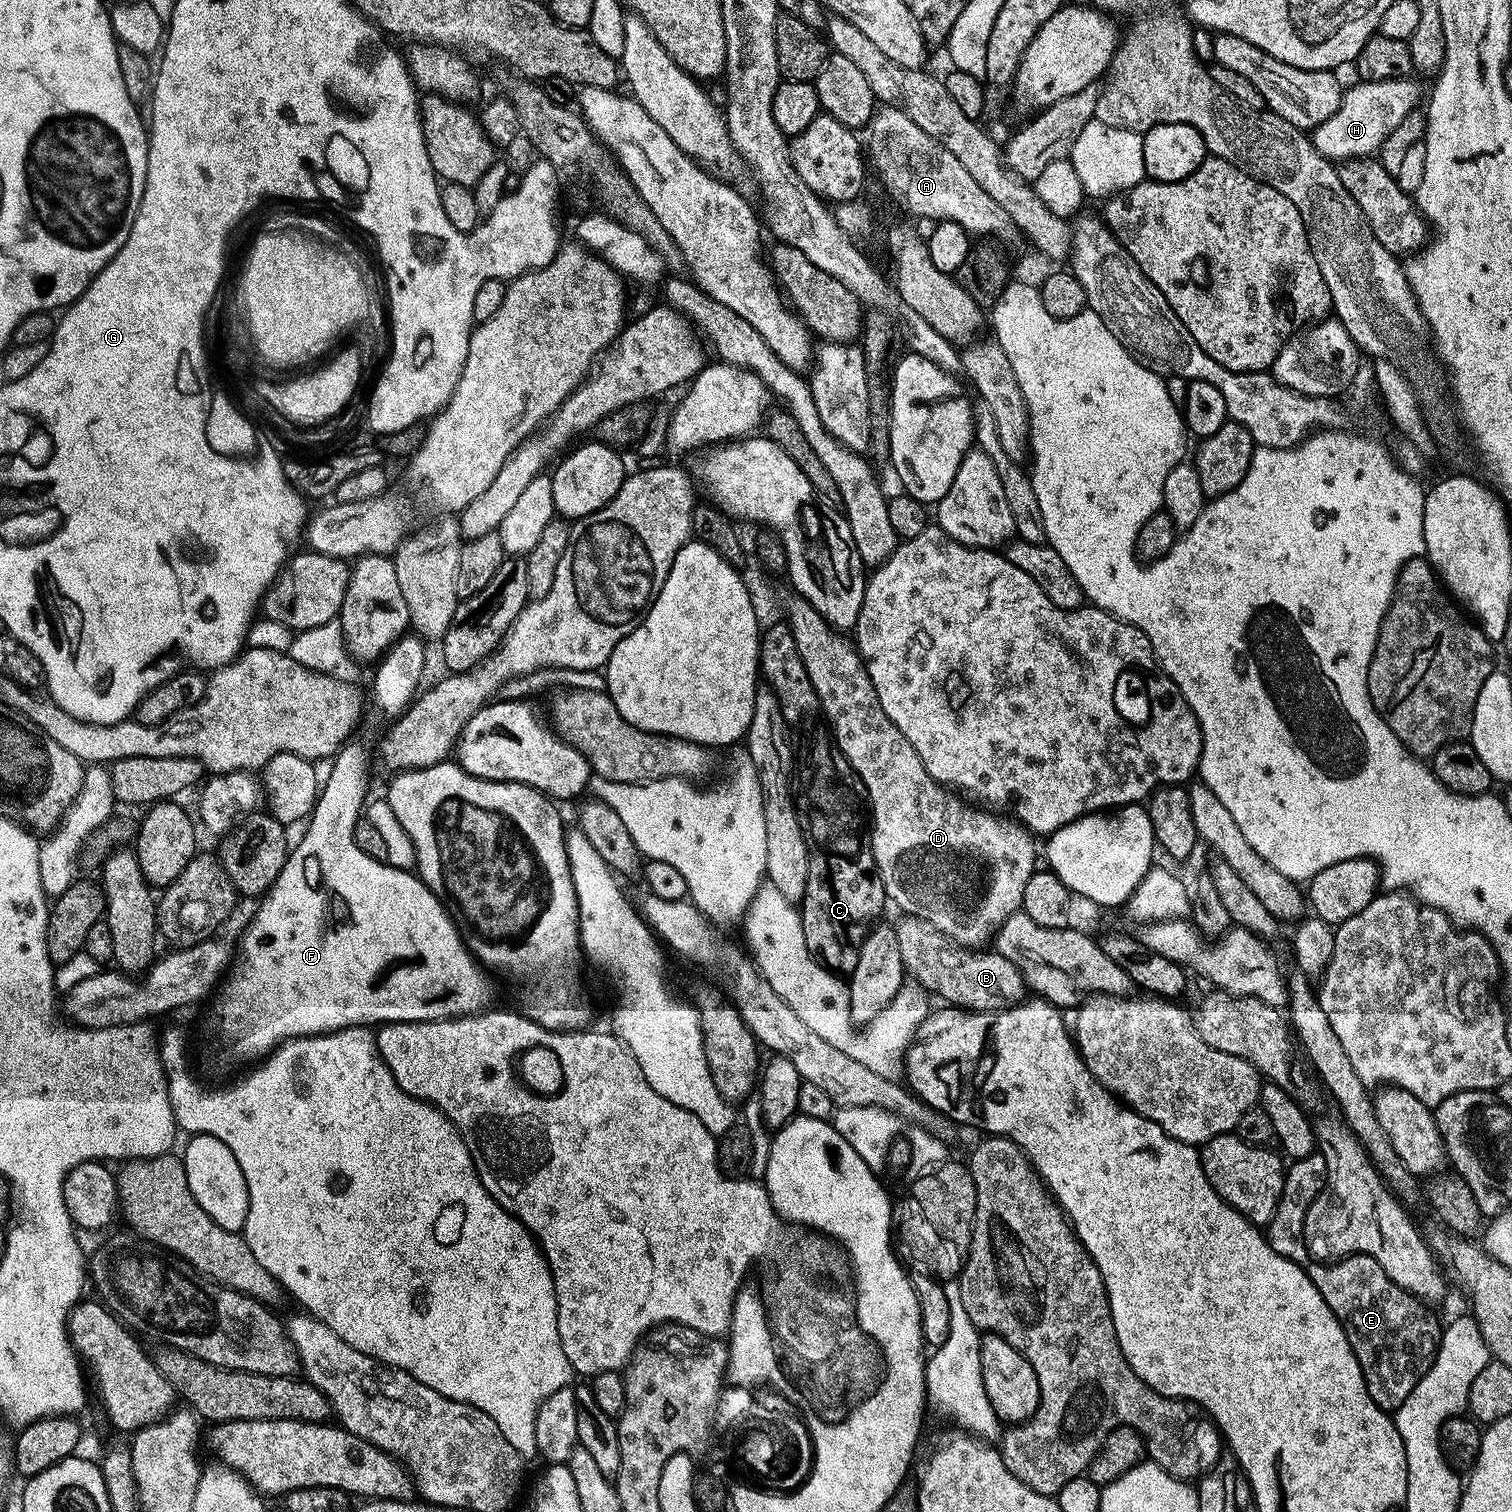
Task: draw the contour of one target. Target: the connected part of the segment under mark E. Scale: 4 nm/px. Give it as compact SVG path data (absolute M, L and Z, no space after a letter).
M1319 1154L1291 1161L1287 1165L1280 1201L1274 1212L1274 1218L1266 1226L1268 1245L1278 1254L1282 1254L1282 1258L1293 1260L1298 1267L1304 1269L1310 1282L1314 1282L1314 1286L1318 1286L1318 1294L1322 1294L1322 1298L1326 1298L1326 1306L1330 1306L1330 1310L1334 1310L1334 1318L1338 1318L1338 1322L1346 1334L1346 1342L1350 1342L1350 1350L1354 1350L1354 1358L1358 1358L1358 1366L1362 1370L1362 1378L1366 1382L1366 1390L1370 1394L1370 1398L1374 1398L1378 1407L1392 1414L1402 1406L1402 1402L1406 1402L1406 1398L1410 1398L1414 1386L1418 1386L1418 1382L1435 1362L1442 1324L1428 1313L1429 1305L1427 1303L1422 1302L1419 1296L1411 1296L1406 1290L1398 1287L1388 1277L1386 1270L1382 1270L1382 1266L1378 1266L1378 1262L1374 1262L1374 1258L1348 1254L1343 1260L1335 1262L1321 1262L1312 1259L1308 1253L1308 1245L1304 1243L1301 1220L1310 1201L1324 1191L1327 1178L1326 1158Z

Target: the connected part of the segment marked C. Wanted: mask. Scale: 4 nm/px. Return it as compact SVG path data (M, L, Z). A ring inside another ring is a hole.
M779 622L772 629L765 631L760 637L760 667L762 680L767 687L774 690L774 694L778 698L778 702L782 706L782 714L786 718L789 729L791 729L792 738L792 766L794 769L794 799L796 802L796 813L798 814L798 822L802 826L802 834L806 838L806 846L808 847L808 857L810 858L810 870L808 871L808 881L806 882L806 894L804 899L800 901L798 907L800 910L800 921L802 922L802 934L806 938L806 946L810 950L813 958L820 961L829 972L837 974L850 974L854 970L854 966L858 966L858 954L860 953L860 944L867 938L874 922L881 919L880 911L886 905L886 897L884 895L884 887L882 886L882 878L876 869L874 862L874 854L872 853L870 844L870 836L866 829L870 824L870 805L864 790L864 783L858 778L856 771L850 766L850 762L842 754L842 750L836 744L836 738L832 735L827 720L824 719L824 711L820 709L820 699L814 690L814 686L810 682L810 674L806 674L806 666L802 666L802 658L798 658L798 646L794 646L794 634L790 634L787 623Z

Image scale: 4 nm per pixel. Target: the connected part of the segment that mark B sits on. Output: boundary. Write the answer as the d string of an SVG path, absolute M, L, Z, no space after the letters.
M901 915L899 919L894 927L905 973L933 997L941 996L948 1003L945 1005L959 1006L976 1014L995 1014L1025 999L1023 974L1000 952L964 948L918 918Z

